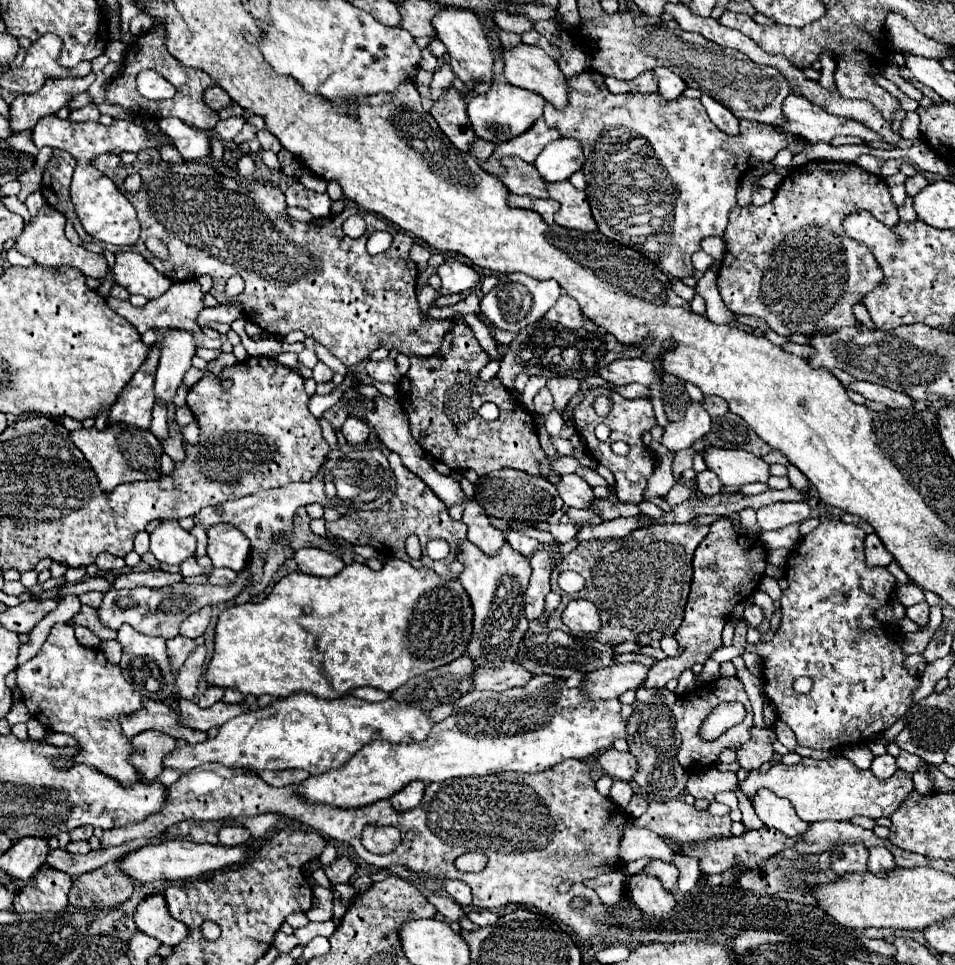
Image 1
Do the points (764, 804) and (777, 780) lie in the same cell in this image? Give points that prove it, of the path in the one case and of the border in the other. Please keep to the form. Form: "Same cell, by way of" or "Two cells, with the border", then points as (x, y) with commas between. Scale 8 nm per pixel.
Two cells, with the border (751, 800), (755, 799), (759, 791), (768, 789), (776, 794), (776, 796), (789, 800), (789, 803), (792, 803), (793, 810)

